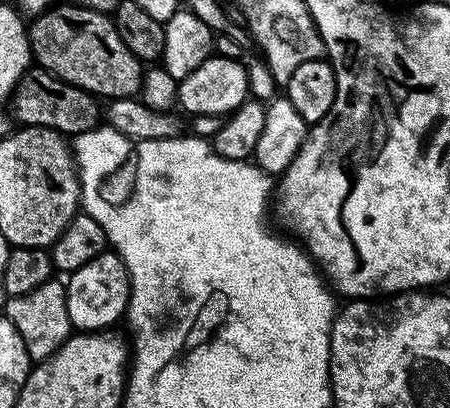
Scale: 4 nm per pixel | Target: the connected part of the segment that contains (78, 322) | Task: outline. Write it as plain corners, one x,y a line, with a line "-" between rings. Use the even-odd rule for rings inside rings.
107,250
92,258
92,262
80,266
80,270
69,273
64,285
68,318
75,329
82,332
101,332
125,317
130,303
130,275
117,251

